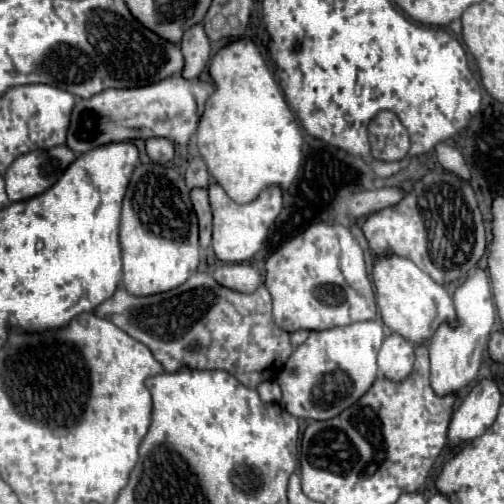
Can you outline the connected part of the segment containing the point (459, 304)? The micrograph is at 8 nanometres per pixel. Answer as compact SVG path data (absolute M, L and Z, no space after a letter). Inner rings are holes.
M474 268L474 272L466 278L466 282L462 282L456 288L454 308L456 308L456 324L450 326L448 322L444 322L430 338L430 364L432 364L430 382L438 396L462 390L476 378L480 370L482 354L486 350L486 342L490 338L496 318L496 304L486 270Z

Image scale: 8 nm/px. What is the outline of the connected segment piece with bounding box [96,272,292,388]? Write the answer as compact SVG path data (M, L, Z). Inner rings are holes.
M194 272L182 286L170 292L162 292L146 298L136 298L120 286L110 300L102 302L96 308L96 314L100 318L114 322L120 330L140 340L142 344L146 344L154 354L154 358L162 362L166 372L176 372L180 368L226 370L234 374L244 386L256 388L262 380L274 380L292 354L288 332L280 330L272 322L272 300L266 286L260 286L252 294L242 294L220 286L218 282L214 282L210 274L204 274L204 272Z

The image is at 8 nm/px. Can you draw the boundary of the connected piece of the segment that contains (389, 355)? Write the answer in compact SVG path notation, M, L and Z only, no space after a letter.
M388 334L378 352L380 372L392 382L402 382L410 376L412 364L414 364L414 346L400 334Z

